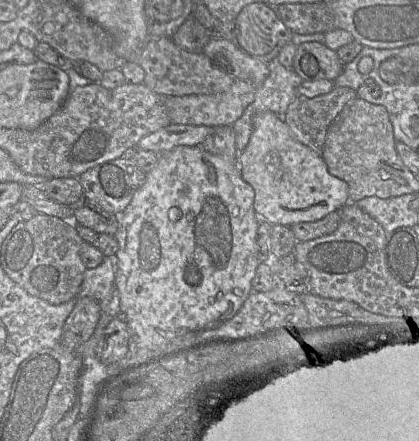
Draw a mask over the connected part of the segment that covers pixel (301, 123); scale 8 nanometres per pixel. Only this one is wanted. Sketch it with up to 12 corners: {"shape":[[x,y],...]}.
{"shape":[[335,87],[298,95],[284,121],[298,141],[321,154],[328,128],[357,90]]}

